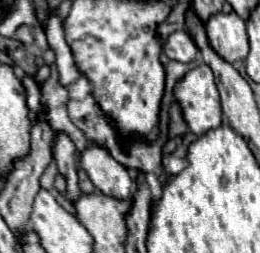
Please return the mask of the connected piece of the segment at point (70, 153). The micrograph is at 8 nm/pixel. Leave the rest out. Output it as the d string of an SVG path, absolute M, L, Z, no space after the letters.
M56 133L56 145L54 145L54 161L58 165L58 171L66 177L68 187L66 187L66 197L68 199L78 199L82 195L78 187L78 175L76 175L76 147L72 139L66 133Z

